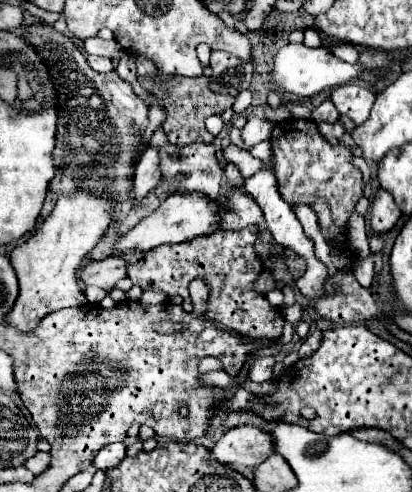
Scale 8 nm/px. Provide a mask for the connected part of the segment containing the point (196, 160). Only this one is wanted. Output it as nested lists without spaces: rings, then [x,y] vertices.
[[[158,127],[158,131],[154,131],[150,145],[158,149],[160,155],[160,167],[162,167],[162,181],[168,183],[176,183],[176,191],[186,195],[190,191],[200,191],[204,195],[208,195],[210,199],[216,199],[220,193],[220,185],[224,179],[224,171],[222,165],[216,159],[216,149],[214,145],[202,145],[202,143],[192,143],[192,145],[174,145],[166,139],[162,127]]]

